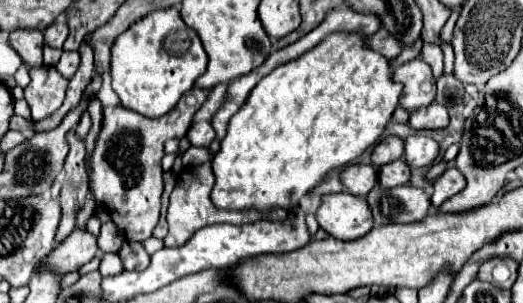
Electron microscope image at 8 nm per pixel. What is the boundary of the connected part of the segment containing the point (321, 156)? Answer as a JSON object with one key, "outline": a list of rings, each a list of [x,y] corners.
{"outline":[[[363,32],[329,34],[303,56],[277,66],[249,94],[245,106],[231,118],[221,150],[213,158],[215,186],[211,200],[229,210],[295,208],[299,198],[315,188],[329,170],[347,166],[383,134],[399,102],[403,86],[393,80],[389,60],[365,46]]]}

